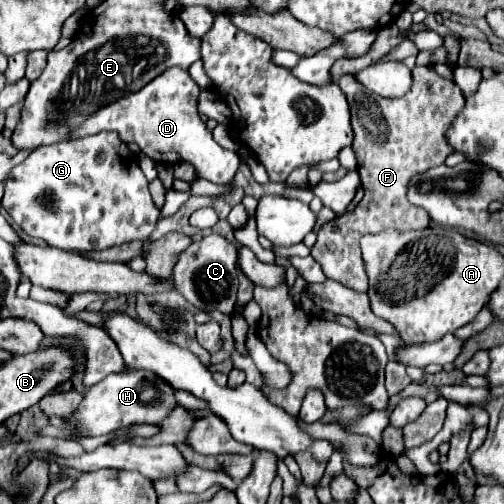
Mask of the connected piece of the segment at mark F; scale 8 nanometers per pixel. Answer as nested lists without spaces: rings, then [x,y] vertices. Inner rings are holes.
[[[416,66],[412,70],[412,88],[402,96],[402,98],[382,98],[376,96],[374,92],[368,92],[356,84],[354,76],[342,76],[338,80],[338,86],[346,94],[346,100],[350,104],[350,114],[352,114],[352,128],[354,128],[354,144],[352,150],[356,152],[358,158],[358,174],[362,180],[362,190],[364,198],[356,206],[352,214],[338,216],[334,222],[328,222],[322,226],[318,232],[318,242],[312,248],[314,260],[322,266],[324,274],[330,280],[336,280],[356,292],[366,292],[368,290],[368,278],[364,272],[364,262],[360,256],[360,238],[364,234],[376,234],[386,228],[394,230],[424,230],[428,228],[428,214],[422,212],[422,208],[412,208],[408,204],[404,192],[408,190],[408,180],[416,172],[426,172],[432,166],[444,164],[446,156],[452,154],[452,148],[448,148],[448,142],[444,140],[444,128],[452,122],[452,116],[464,108],[464,96],[460,88],[452,80],[446,80],[434,72],[430,66]]]

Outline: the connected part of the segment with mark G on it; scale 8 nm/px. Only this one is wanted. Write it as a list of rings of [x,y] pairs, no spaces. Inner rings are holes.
[[[100,132],[96,136],[88,136],[88,140],[58,142],[36,148],[22,164],[12,168],[6,180],[2,206],[28,236],[42,238],[48,246],[66,252],[92,252],[132,240],[148,240],[160,214],[152,202],[148,180],[144,180],[136,156],[116,136],[116,132]]]

